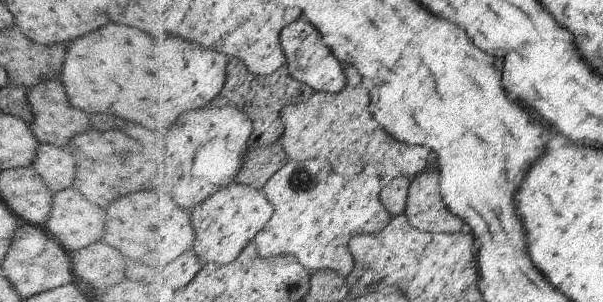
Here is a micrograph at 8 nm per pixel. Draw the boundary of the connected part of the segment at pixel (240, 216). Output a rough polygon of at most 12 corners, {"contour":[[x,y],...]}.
{"contour":[[233,182],[194,209],[197,255],[237,261],[274,215]]}

